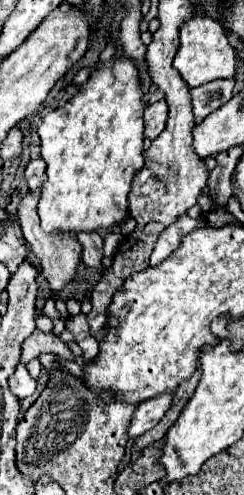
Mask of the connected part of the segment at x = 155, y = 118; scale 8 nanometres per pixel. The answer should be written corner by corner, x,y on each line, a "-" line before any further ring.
158,100
158,102
150,104
150,106
146,106
146,112
144,112
144,122
146,122
144,136
154,140
166,128
166,120
168,120
166,100

